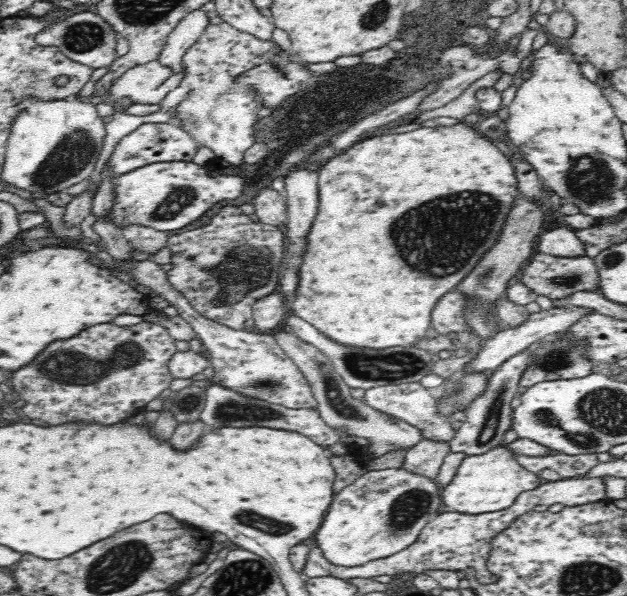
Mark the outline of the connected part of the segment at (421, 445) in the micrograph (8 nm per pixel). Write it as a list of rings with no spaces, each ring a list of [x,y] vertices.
[[[422,439],[407,449],[400,468],[435,482],[443,459],[448,453],[448,443]]]

